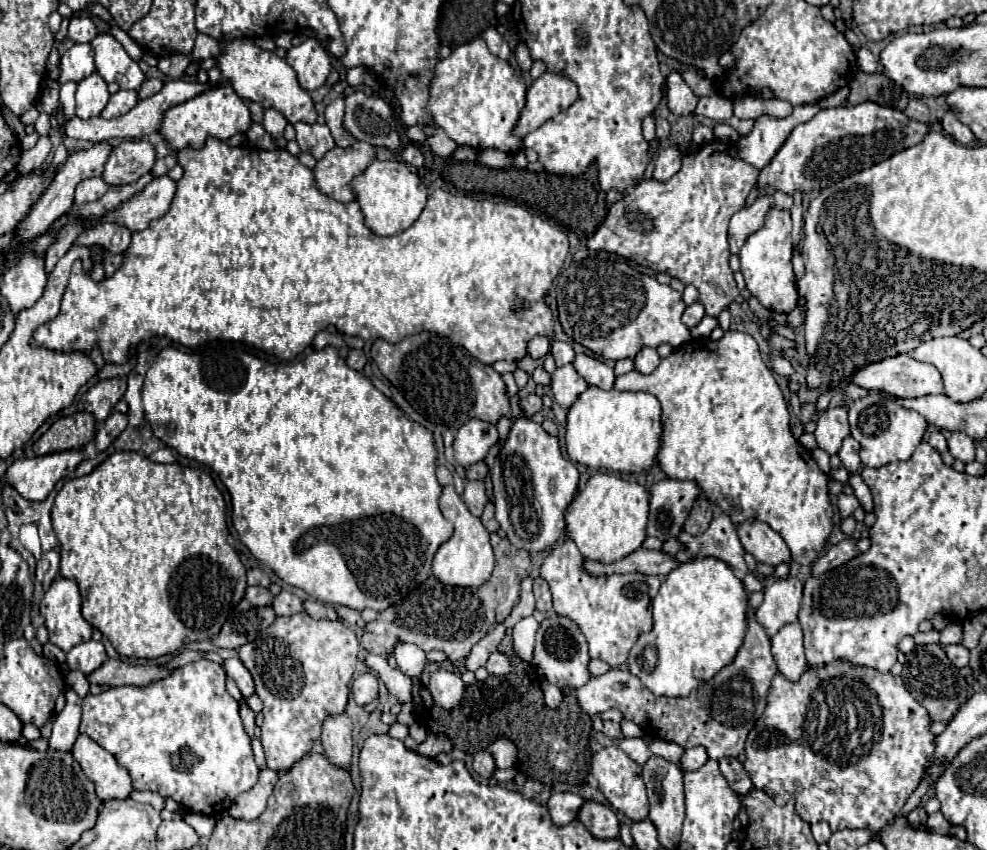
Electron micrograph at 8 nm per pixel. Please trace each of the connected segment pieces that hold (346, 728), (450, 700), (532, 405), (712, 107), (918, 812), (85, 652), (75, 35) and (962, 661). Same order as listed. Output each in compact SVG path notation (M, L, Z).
M337 714L325 720L321 734L321 744L327 760L345 770L351 768L351 728L351 718L347 714Z
M439 668L437 672L433 672L427 688L429 688L435 704L443 710L457 708L457 704L461 704L463 692L465 692L461 678L447 668Z
M533 392L533 394L529 394L525 400L521 400L521 408L523 408L523 412L525 412L525 414L529 414L529 416L537 414L537 412L543 408L541 396L537 396L535 392Z
M715 94L711 98L701 98L695 114L703 114L703 116L707 116L711 120L723 122L723 120L733 116L733 102L729 98L725 98L725 96L719 96L719 94Z
M923 806L915 808L915 810L913 810L913 812L909 812L909 816L907 816L907 824L909 824L909 826L913 826L913 828L923 828L923 826L925 826L925 822L927 822L927 814L925 814Z
M95 640L83 642L83 644L79 644L79 646L75 646L73 650L67 652L67 664L69 664L69 668L71 670L81 670L83 674L91 674L105 660L107 660L105 646L101 642L95 642Z
M71 18L67 38L73 42L91 42L97 36L97 26L93 24L91 18Z
M949 644L949 646L943 646L943 650L945 650L945 654L949 656L949 660L957 668L967 666L967 662L969 662L969 650L965 646L961 646L961 644Z

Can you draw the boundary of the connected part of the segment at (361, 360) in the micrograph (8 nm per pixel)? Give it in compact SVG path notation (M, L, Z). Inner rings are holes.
M351 350L349 356L347 356L347 364L349 364L349 368L353 368L353 370L357 370L357 372L363 370L365 362L367 362L367 358L365 358L363 350Z

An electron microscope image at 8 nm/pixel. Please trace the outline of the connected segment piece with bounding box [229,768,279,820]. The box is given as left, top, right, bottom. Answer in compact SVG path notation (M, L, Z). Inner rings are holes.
M263 768L259 772L259 782L251 790L241 792L241 796L237 796L237 800L229 808L229 814L239 820L257 820L267 808L267 798L271 796L273 786L277 784L277 776L279 774L271 768Z

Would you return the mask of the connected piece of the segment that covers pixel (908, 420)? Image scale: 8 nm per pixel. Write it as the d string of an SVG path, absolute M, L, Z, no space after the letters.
M869 392L869 396L855 400L849 406L851 436L861 444L861 466L881 468L889 462L909 460L925 434L925 418L915 410L905 410L883 392Z

